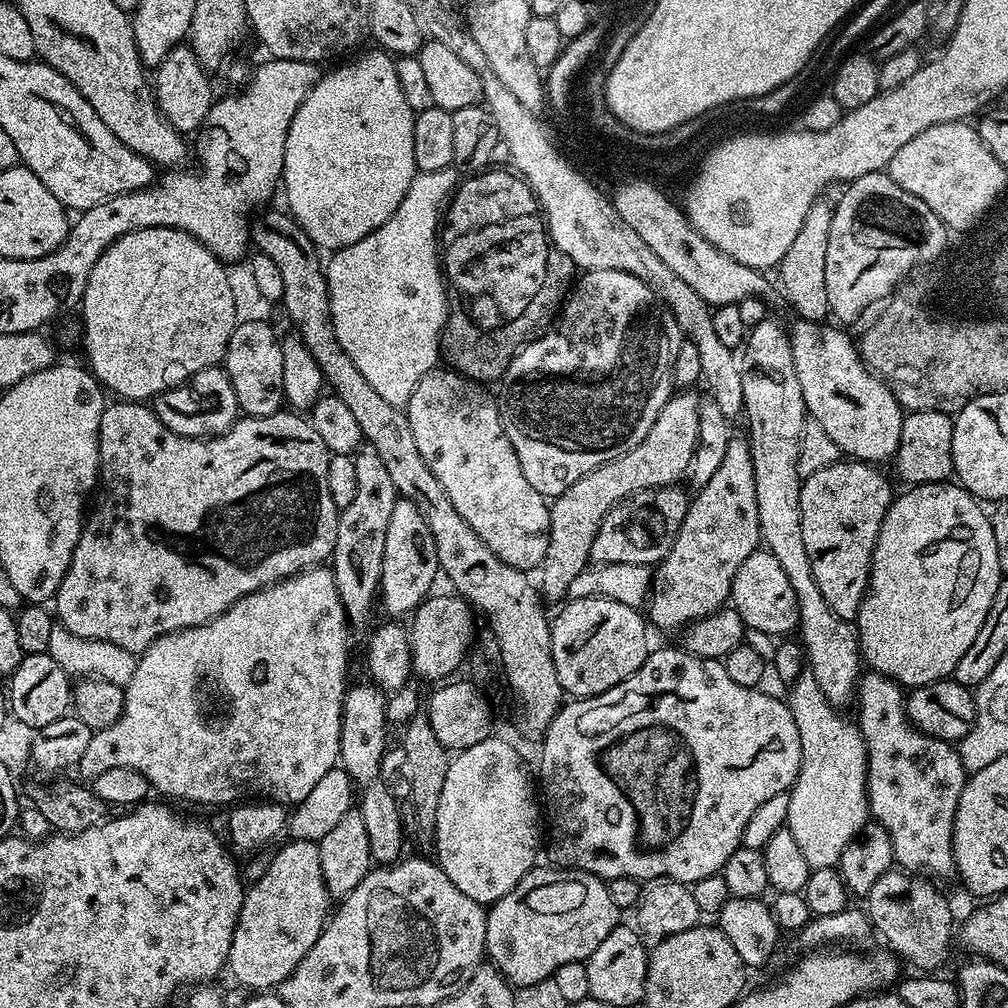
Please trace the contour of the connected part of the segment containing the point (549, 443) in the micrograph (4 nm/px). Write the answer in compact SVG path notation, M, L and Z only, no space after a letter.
M594 270L584 272L581 277L581 280L579 277L575 281L555 323L549 327L547 332L528 341L508 361L508 368L498 384L500 387L500 392L498 391L500 417L502 426L506 430L506 438L510 438L510 446L514 446L514 454L518 454L518 462L522 466L522 474L526 474L526 482L530 482L530 486L534 486L534 490L538 490L538 494L542 494L545 498L562 495L567 488L574 486L574 482L578 482L578 478L590 474L590 470L594 470L622 454L634 450L634 446L638 446L638 442L642 442L642 438L646 438L650 426L654 426L654 418L658 418L662 406L667 402L669 396L673 395L672 371L682 343L682 333L674 314L661 300L660 295L646 282L642 282L642 278L638 278L634 274L626 274L622 270Z

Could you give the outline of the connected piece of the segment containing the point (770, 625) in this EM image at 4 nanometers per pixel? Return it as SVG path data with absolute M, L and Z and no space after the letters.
M757 548L738 568L732 583L730 604L742 618L745 629L753 628L762 634L784 638L800 627L800 607L794 586L790 586L790 578L782 570L778 558L765 548Z

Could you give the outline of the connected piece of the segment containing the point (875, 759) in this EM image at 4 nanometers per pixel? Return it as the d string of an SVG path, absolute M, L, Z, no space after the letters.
M868 670L861 675L858 704L859 700L858 727L868 748L868 811L871 819L881 824L886 834L890 834L893 861L903 871L923 874L928 878L951 877L956 870L956 859L952 853L954 814L958 810L958 798L962 798L966 779L959 751L949 741L927 736L913 726L908 718L905 689L881 672Z

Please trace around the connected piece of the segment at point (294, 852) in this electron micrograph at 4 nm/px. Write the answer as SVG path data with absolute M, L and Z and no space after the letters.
M290 840L269 864L260 880L245 891L242 910L232 935L227 967L229 973L254 992L272 990L297 968L298 962L313 948L330 916L332 897L322 878L320 847L315 842Z

